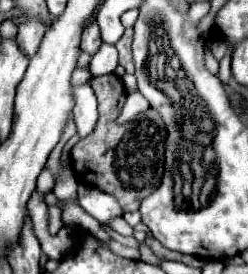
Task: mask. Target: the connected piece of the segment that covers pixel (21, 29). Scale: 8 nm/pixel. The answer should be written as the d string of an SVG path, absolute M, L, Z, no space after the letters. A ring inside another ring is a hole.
M27 19L18 26L17 41L23 49L25 55L33 57L41 45L41 37L49 31L49 23L37 21L37 19ZM27 39L27 41L23 41Z

